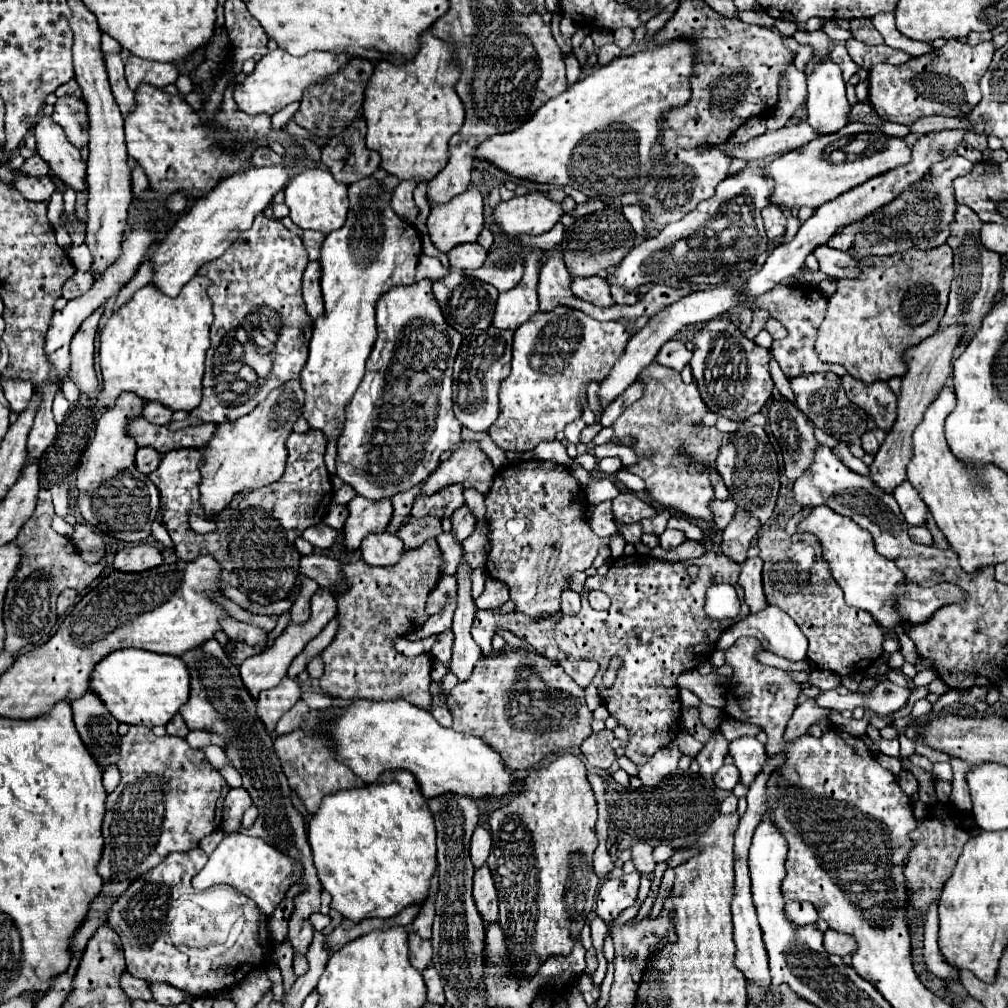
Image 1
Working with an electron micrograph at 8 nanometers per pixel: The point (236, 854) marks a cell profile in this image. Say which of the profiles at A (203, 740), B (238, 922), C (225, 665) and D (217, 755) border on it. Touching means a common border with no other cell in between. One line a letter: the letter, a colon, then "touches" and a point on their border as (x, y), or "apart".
A: apart
B: touches (228, 886)
C: touches (278, 850)
D: apart

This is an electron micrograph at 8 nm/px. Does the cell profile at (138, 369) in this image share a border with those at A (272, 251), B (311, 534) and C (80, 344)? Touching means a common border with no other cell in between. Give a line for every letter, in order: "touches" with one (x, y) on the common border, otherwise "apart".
A: touches (211, 302)
B: apart
C: touches (99, 388)

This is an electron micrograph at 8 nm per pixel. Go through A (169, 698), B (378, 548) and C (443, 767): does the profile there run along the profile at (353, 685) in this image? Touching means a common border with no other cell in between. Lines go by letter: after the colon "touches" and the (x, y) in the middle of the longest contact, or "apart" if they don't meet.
A: apart
B: touches (382, 566)
C: touches (392, 699)

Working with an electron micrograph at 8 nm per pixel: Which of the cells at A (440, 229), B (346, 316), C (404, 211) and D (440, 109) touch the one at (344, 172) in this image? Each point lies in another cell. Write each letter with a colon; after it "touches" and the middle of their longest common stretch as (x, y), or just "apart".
A: apart
B: touches (359, 180)
C: apart
D: touches (366, 145)

